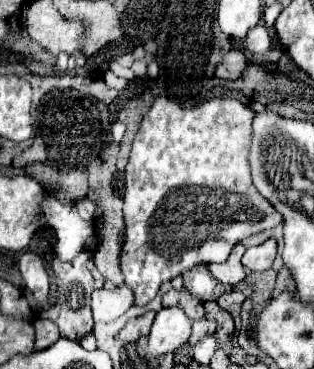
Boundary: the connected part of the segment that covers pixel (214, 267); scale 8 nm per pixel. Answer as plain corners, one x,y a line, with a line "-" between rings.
240,243
240,245
236,245
236,247
232,249
232,253
230,253
228,261
208,265
210,273
212,273
218,281
222,281
224,285
236,287
236,285
238,285
238,283
242,283
242,281
244,281
244,277
246,277
246,271
244,271
244,267
242,267
242,263
240,263
240,259
242,259
244,251
246,251
246,247
244,247
242,243

